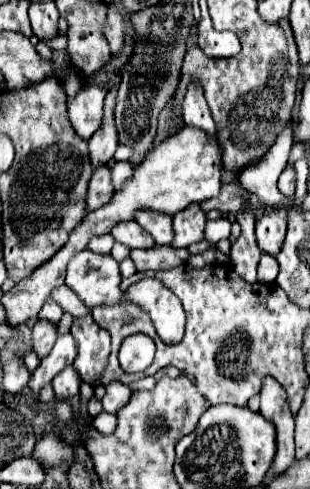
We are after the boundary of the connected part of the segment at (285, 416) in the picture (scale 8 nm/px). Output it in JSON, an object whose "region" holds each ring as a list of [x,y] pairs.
{"region":[[[271,376],[262,383],[259,412],[276,427],[276,455],[274,469],[284,473],[294,463],[294,417],[288,405],[285,389]]]}

